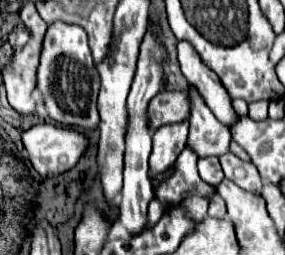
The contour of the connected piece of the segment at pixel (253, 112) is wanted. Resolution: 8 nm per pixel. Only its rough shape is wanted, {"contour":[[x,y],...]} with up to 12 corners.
{"contour":[[267,101],[249,103],[249,117],[263,121],[267,117]]}

